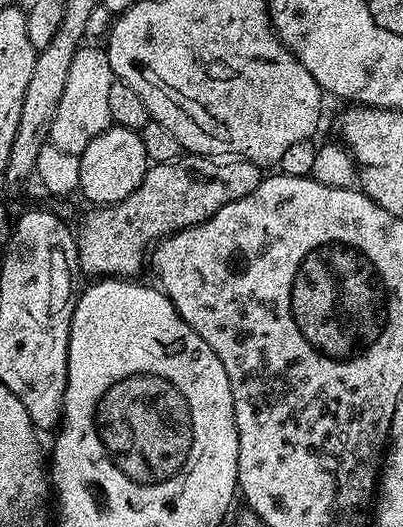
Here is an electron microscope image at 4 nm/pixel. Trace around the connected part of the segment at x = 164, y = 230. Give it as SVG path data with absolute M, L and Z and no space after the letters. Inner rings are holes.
M181 154L169 163L152 163L142 185L130 197L117 203L91 208L92 212L75 228L76 262L88 277L136 277L146 267L150 248L166 235L204 223L222 205L246 197L260 183L261 168L239 157L221 161L207 155Z

